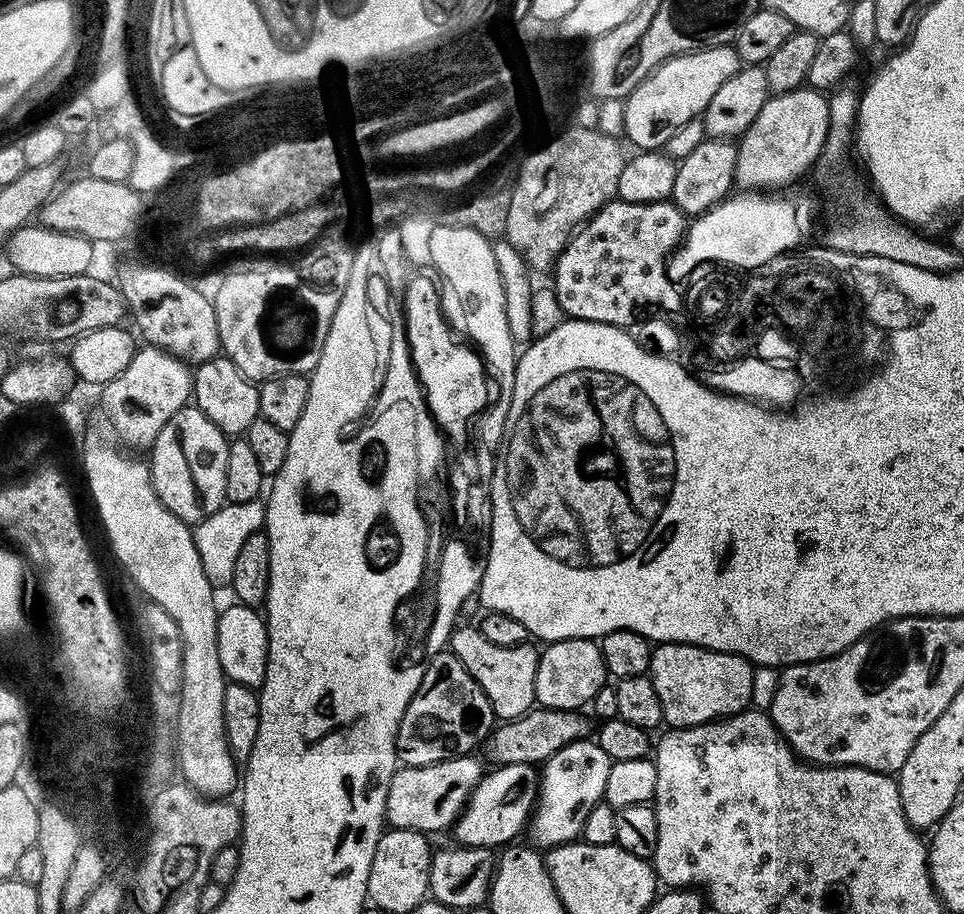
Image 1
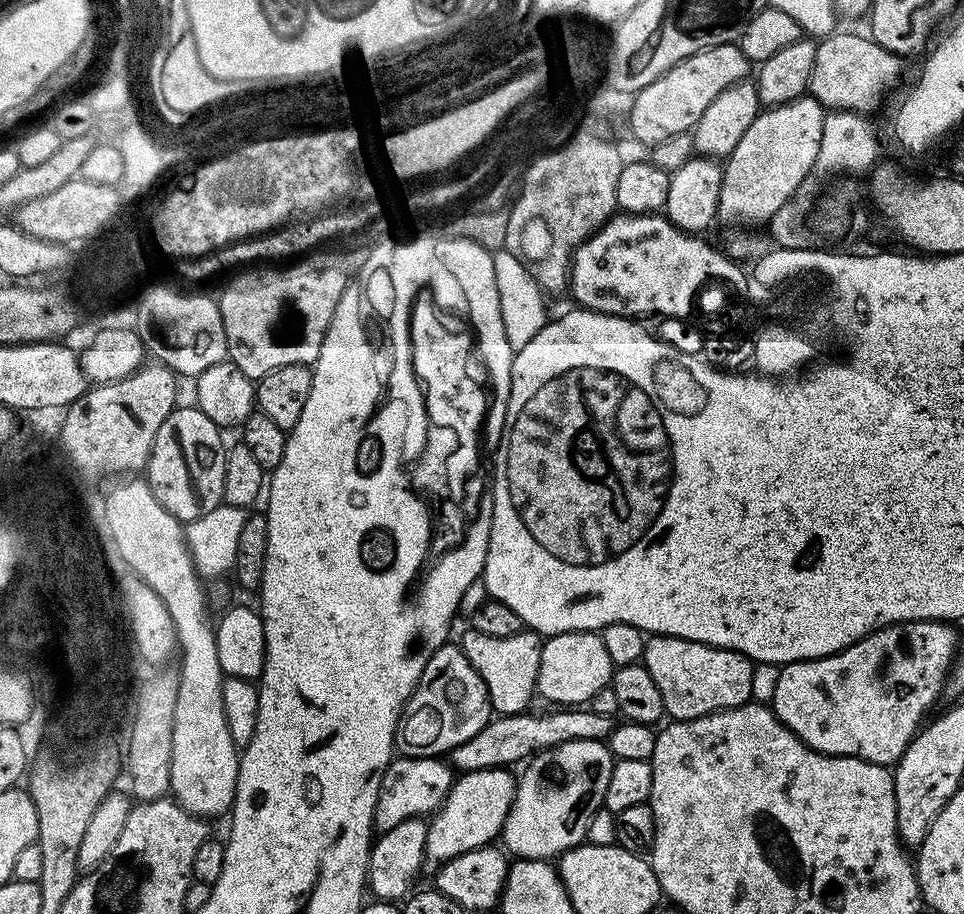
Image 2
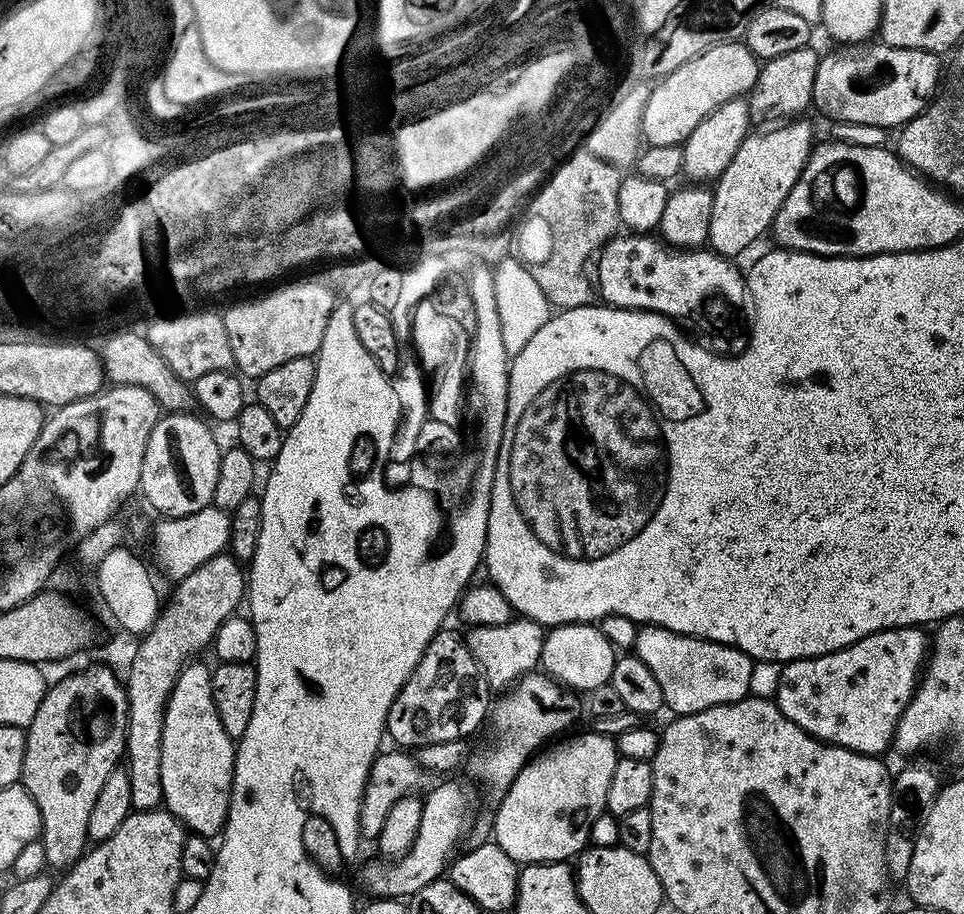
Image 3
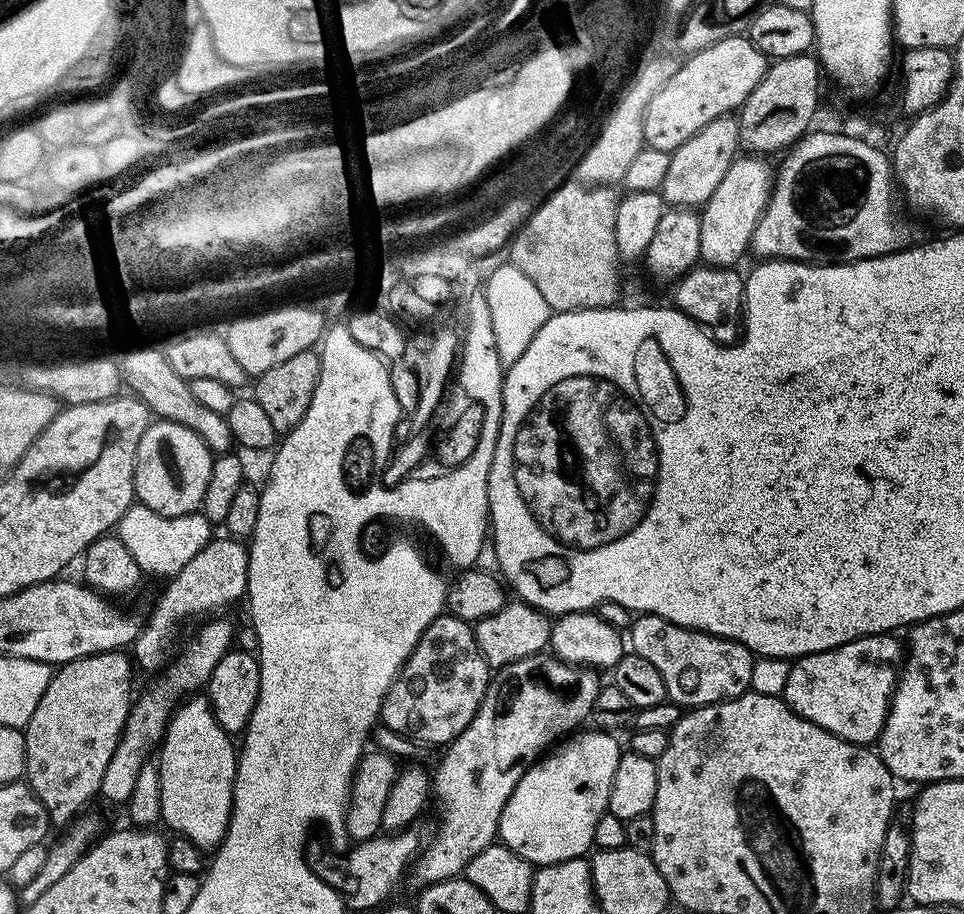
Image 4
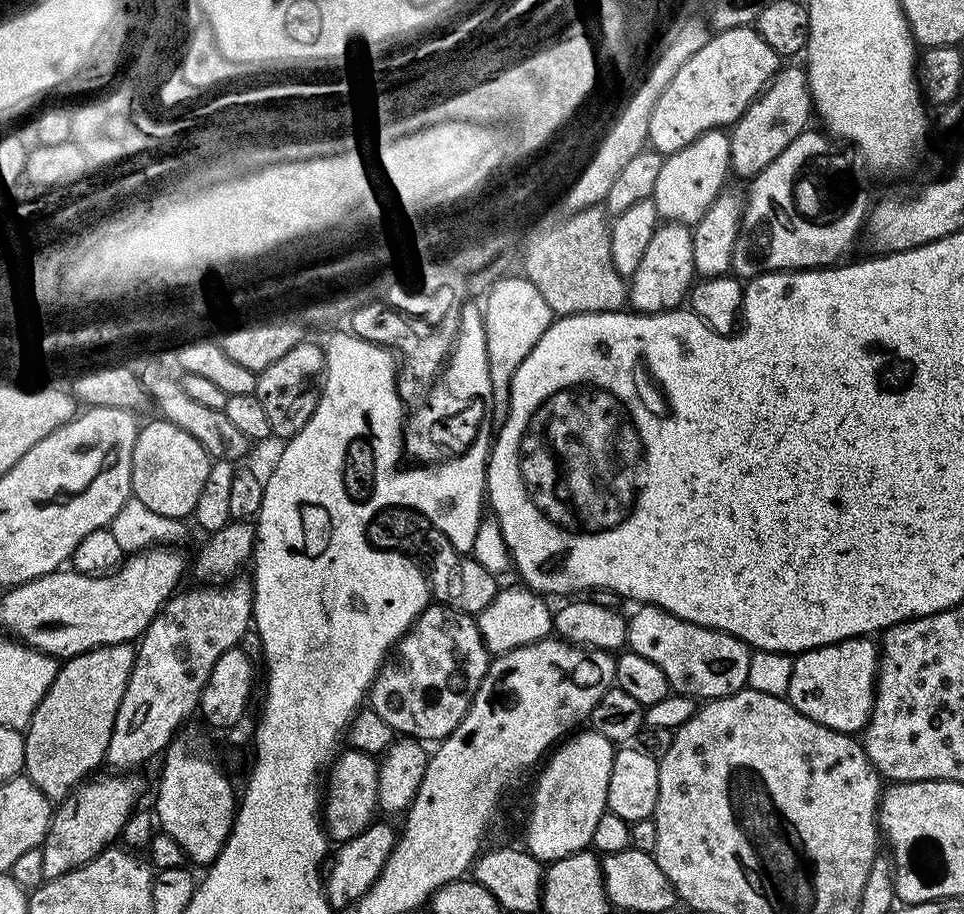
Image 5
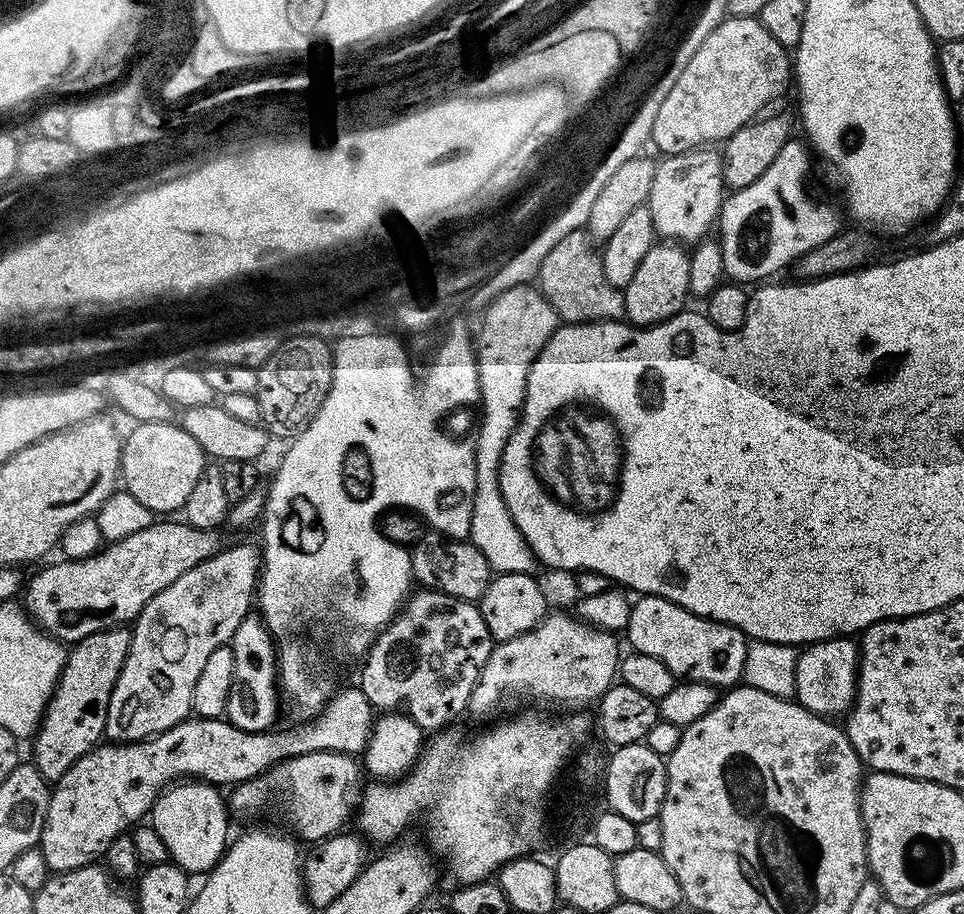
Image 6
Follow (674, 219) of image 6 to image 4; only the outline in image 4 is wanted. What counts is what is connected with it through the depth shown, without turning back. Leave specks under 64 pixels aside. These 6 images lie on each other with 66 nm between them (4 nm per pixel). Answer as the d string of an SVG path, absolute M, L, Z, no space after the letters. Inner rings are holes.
M731 115L710 122L710 126L702 126L694 138L682 142L670 154L670 170L666 170L666 178L658 189L665 205L682 208L703 206L717 189L719 182L726 175L726 170L738 157L740 143L740 125Z

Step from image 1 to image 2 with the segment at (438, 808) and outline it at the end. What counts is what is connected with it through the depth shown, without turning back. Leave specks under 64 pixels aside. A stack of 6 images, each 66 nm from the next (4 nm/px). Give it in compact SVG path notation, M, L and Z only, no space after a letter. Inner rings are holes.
M397 755L389 762L380 778L380 793L372 819L375 831L389 832L398 826L398 822L424 818L435 813L448 796L453 779L453 769L443 759L435 756Z

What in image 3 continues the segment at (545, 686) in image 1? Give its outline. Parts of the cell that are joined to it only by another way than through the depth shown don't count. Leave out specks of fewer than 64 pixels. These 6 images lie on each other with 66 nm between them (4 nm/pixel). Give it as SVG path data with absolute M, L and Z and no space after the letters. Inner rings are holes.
M595 623L558 624L547 629L539 667L565 688L586 694L611 681L617 655L617 648Z

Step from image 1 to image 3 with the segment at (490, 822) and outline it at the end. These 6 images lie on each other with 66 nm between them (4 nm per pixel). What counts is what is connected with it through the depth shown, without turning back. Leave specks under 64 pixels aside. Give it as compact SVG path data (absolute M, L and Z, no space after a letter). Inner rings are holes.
M454 778L445 779L448 780L445 784L438 785L429 796L423 797L422 822L418 822L418 834L407 854L397 856L391 862L375 858L361 870L360 880L365 890L372 892L368 894L376 898L407 898L445 875L454 853L461 847L460 839L463 836L465 839L469 831L468 819L476 808L477 785L467 779L450 779Z

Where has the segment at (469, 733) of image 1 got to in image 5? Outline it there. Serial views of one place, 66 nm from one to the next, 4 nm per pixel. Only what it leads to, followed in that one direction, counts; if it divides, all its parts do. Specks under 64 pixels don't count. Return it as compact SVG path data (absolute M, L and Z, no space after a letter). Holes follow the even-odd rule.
M443 602L429 603L424 609L424 613L413 622L412 627L408 629L408 633L401 636L394 651L385 659L380 672L376 675L376 681L370 689L370 708L376 712L377 716L389 724L393 733L399 734L404 738L411 738L421 742L439 742L444 740L458 726L458 722L462 722L462 718L466 714L466 710L470 706L470 702L474 698L474 694L478 690L478 686L482 682L482 678L488 672L490 663L490 653L488 647L482 642L482 634L478 630L475 619L469 613L460 612L457 608L450 608Z

